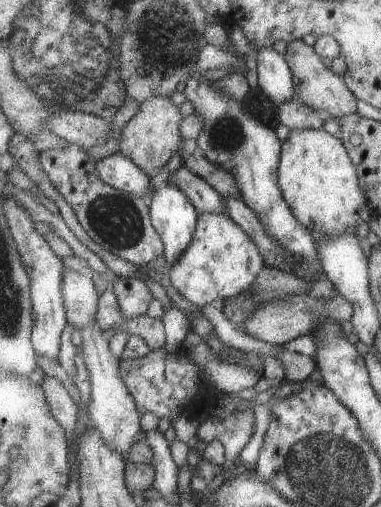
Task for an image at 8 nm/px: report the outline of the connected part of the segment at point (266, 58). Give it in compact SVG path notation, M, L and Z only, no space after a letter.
M266 45L258 50L258 59L260 59L262 88L274 100L296 98L293 70L285 55L276 52L272 45Z

